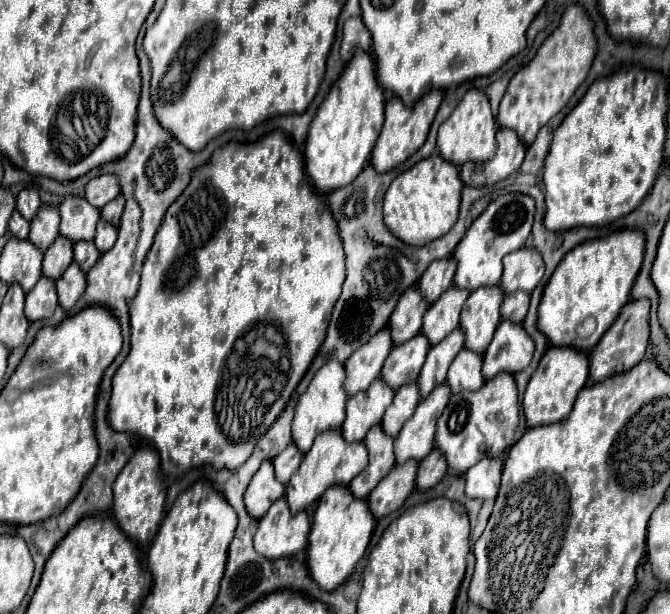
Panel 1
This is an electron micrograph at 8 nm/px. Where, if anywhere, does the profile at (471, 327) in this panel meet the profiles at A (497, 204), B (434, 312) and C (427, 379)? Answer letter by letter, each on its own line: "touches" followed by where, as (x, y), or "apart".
A: touches (484, 285)
B: touches (461, 308)
C: touches (464, 335)

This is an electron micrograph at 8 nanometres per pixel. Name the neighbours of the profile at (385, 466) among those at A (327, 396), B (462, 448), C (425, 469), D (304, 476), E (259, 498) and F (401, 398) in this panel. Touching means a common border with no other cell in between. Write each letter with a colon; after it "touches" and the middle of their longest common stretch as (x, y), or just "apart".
A: apart
B: apart
C: apart
D: touches (365, 466)
E: apart
F: touches (385, 432)

